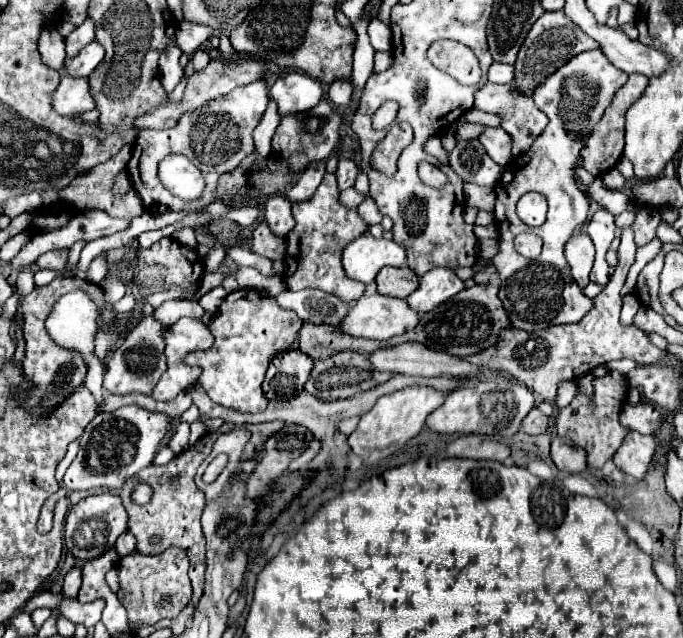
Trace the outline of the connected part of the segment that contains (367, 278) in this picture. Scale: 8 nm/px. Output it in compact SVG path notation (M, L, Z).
M366 231L344 249L342 263L350 279L368 285L382 267L404 267L406 251L396 241L384 237L374 239L370 231Z

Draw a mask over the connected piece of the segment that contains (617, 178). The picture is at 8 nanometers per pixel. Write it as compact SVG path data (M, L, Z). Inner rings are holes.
M616 167L606 171L606 175L602 175L602 179L604 179L604 185L608 189L618 189L620 191L624 187L624 177L622 177L622 173Z

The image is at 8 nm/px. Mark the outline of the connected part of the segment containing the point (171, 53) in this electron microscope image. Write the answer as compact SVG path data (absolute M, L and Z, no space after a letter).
M170 43L166 53L160 55L160 83L166 93L172 93L174 87L184 77L184 69L180 65L180 47L176 43Z

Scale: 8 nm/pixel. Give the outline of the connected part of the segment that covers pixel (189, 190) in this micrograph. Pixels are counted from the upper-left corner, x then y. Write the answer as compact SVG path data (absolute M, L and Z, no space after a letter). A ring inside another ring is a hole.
M168 155L158 165L158 179L160 183L176 197L184 201L196 201L202 197L202 191L206 187L202 171L190 163L190 159L184 159L184 155Z

